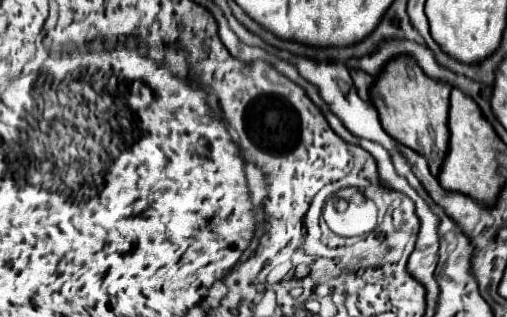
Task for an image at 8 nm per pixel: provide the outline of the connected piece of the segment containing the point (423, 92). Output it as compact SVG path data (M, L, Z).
M407 56L389 62L379 76L379 86L375 80L371 88L371 100L379 112L383 130L395 142L425 156L435 178L439 178L445 156L449 154L449 92L451 88L447 84L439 84L427 78L421 68Z

